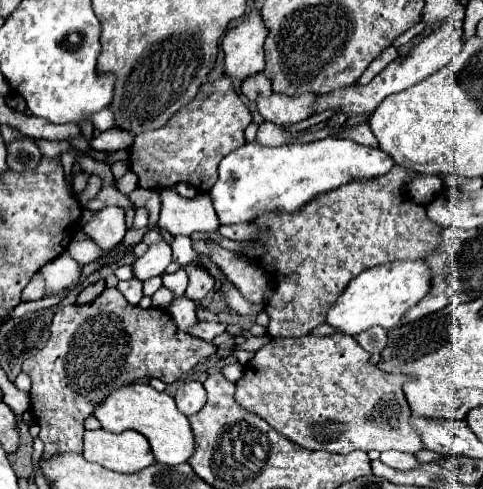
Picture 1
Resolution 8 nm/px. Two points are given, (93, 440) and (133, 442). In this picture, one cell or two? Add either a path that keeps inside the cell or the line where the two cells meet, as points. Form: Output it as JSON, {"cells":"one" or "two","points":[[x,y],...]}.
{"cells":"one","points":[[113,439]]}

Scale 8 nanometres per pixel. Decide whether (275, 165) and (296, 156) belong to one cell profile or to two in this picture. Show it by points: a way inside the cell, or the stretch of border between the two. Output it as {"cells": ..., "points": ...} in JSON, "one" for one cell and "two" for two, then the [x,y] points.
{"cells":"one","points":[[284,156]]}

